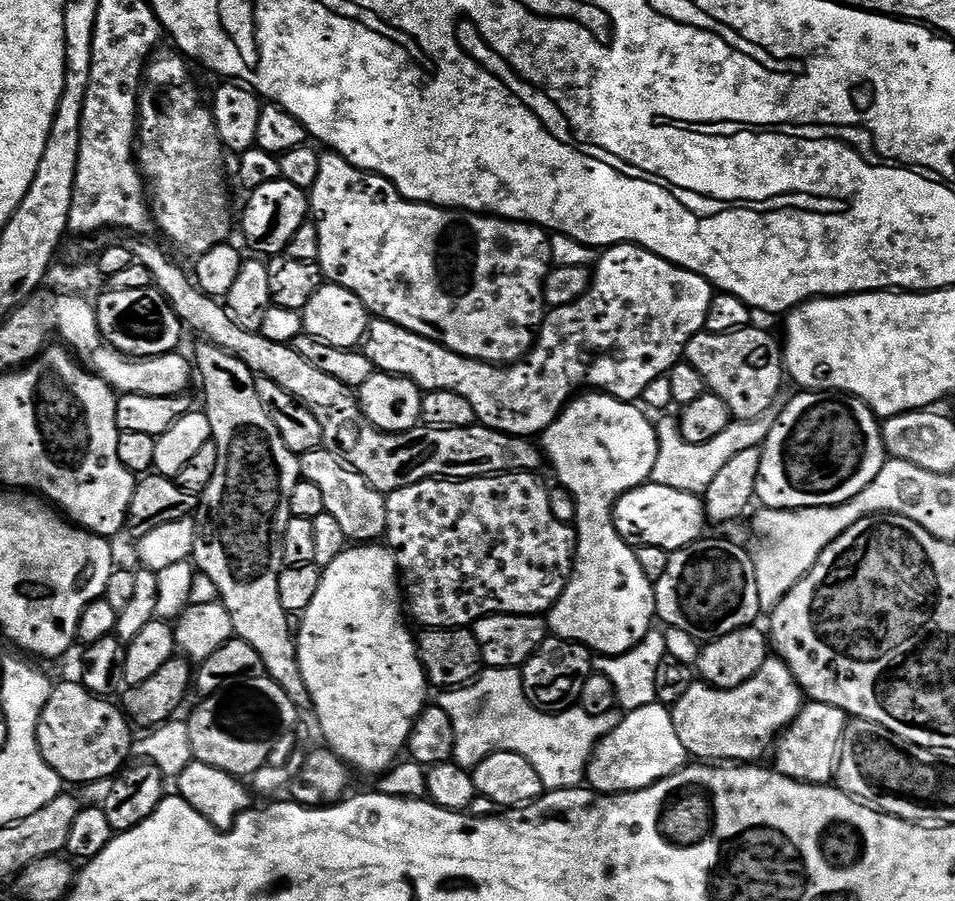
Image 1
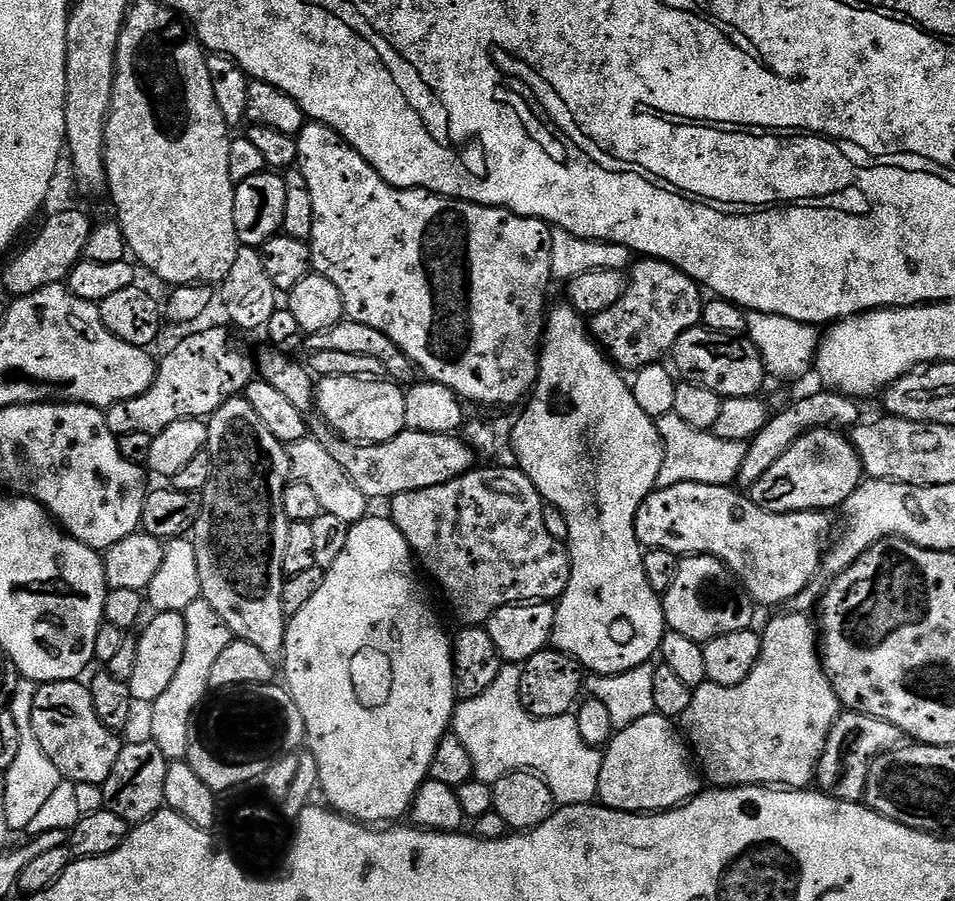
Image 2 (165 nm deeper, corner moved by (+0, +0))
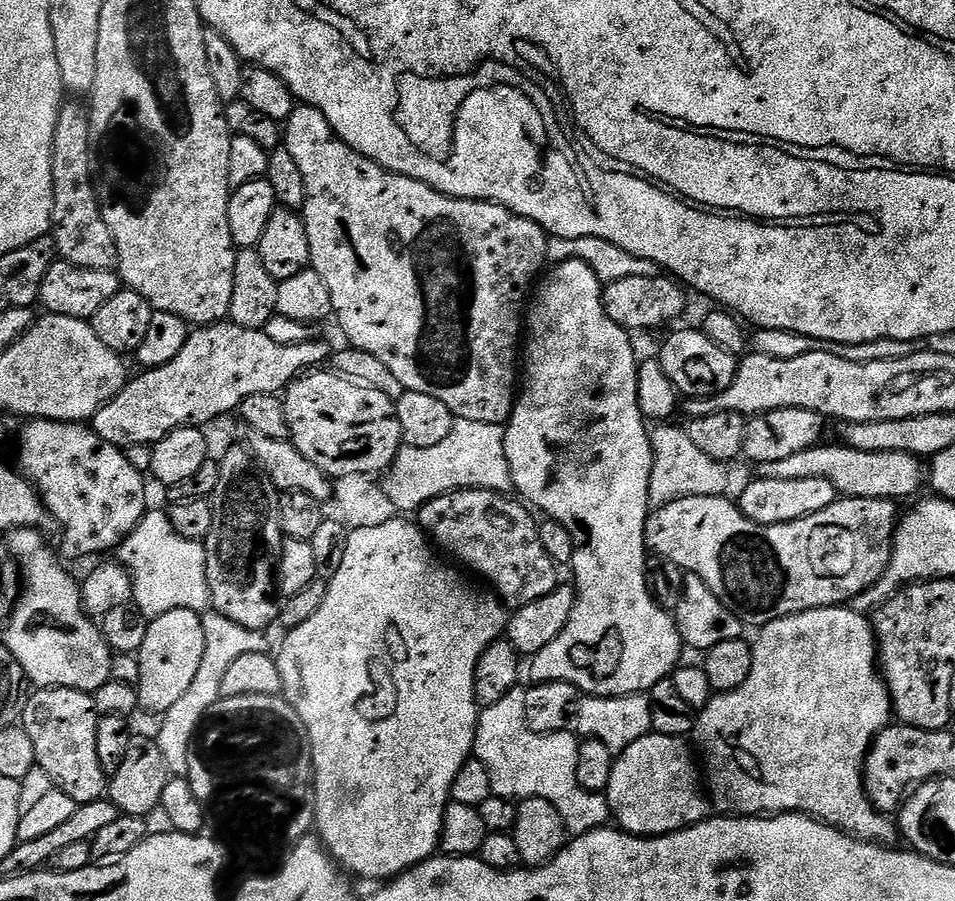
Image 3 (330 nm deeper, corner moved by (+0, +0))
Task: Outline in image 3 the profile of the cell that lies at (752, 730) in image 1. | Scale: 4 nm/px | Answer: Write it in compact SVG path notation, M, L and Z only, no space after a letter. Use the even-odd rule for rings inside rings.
M837 606L834 608L811 608L808 612L799 612L793 616L783 616L781 620L768 620L761 630L760 637L754 640L752 653L754 666L750 670L750 678L738 690L718 692L709 700L708 705L699 709L694 729L694 744L702 757L702 768L706 773L706 791L710 797L710 804L717 813L735 814L738 816L759 816L761 814L779 814L781 812L798 812L812 817L813 820L822 820L840 832L855 836L860 840L871 840L874 844L885 846L897 839L898 828L892 824L885 813L880 812L870 802L864 789L864 764L868 760L868 752L876 735L889 727L894 716L892 695L884 682L883 675L878 667L878 641L874 631L874 624L860 612L855 612L852 606Z

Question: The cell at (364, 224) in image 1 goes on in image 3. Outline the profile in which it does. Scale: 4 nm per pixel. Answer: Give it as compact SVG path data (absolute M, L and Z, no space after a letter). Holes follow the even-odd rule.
M297 106L292 111L282 128L282 144L290 150L290 154L294 154L294 162L298 162L302 178L306 182L306 202L302 215L306 238L310 238L310 266L323 278L330 290L334 320L340 323L340 328L348 339L345 341L351 347L366 350L381 359L407 391L430 394L433 398L446 402L446 406L450 406L457 420L507 425L518 395L518 361L522 356L522 329L526 324L526 305L538 277L545 271L544 264L549 263L550 237L544 227L530 218L511 212L506 206L492 203L491 200L460 200L457 196L436 192L429 184L423 184L409 176L389 172L380 164L367 160L360 152L354 151L349 144L342 143L330 122L326 122L326 118L317 108Z

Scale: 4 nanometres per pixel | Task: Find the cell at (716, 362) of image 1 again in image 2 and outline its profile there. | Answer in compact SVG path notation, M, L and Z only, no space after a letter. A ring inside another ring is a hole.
M697 326L686 330L682 338L678 338L671 350L670 360L673 360L671 363L681 381L706 386L722 398L746 398L757 395L764 380L766 381L763 359L747 335L727 336Z

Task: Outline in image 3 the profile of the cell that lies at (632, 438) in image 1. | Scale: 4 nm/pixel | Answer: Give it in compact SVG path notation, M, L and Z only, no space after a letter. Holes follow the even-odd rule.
M564 260L551 270L552 273L549 271L539 281L526 308L526 347L522 352L522 387L516 397L512 416L504 428L504 449L506 450L506 462L510 466L513 489L517 493L520 491L519 495L533 509L541 508L545 517L566 525L574 538L574 558L570 565L570 571L576 575L576 580L574 579L576 601L562 634L558 634L558 638L554 638L554 642L550 642L550 646L542 646L542 650L538 650L536 655L531 657L529 664L532 665L529 668L527 665L526 672L527 675L529 672L533 676L531 678L533 681L542 684L551 680L570 682L581 693L589 696L629 696L635 692L648 694L651 693L652 687L656 683L669 679L676 671L681 663L682 641L680 632L676 629L676 621L670 615L669 609L661 608L646 586L644 567L648 556L646 555L644 531L650 515L648 491L650 490L650 474L652 473L652 438L649 425L638 406L638 378L636 377L638 355L636 356L635 350L632 349L631 338L633 339L633 337L630 335L629 329L618 326L606 314L602 282L596 277L589 264L582 260Z

